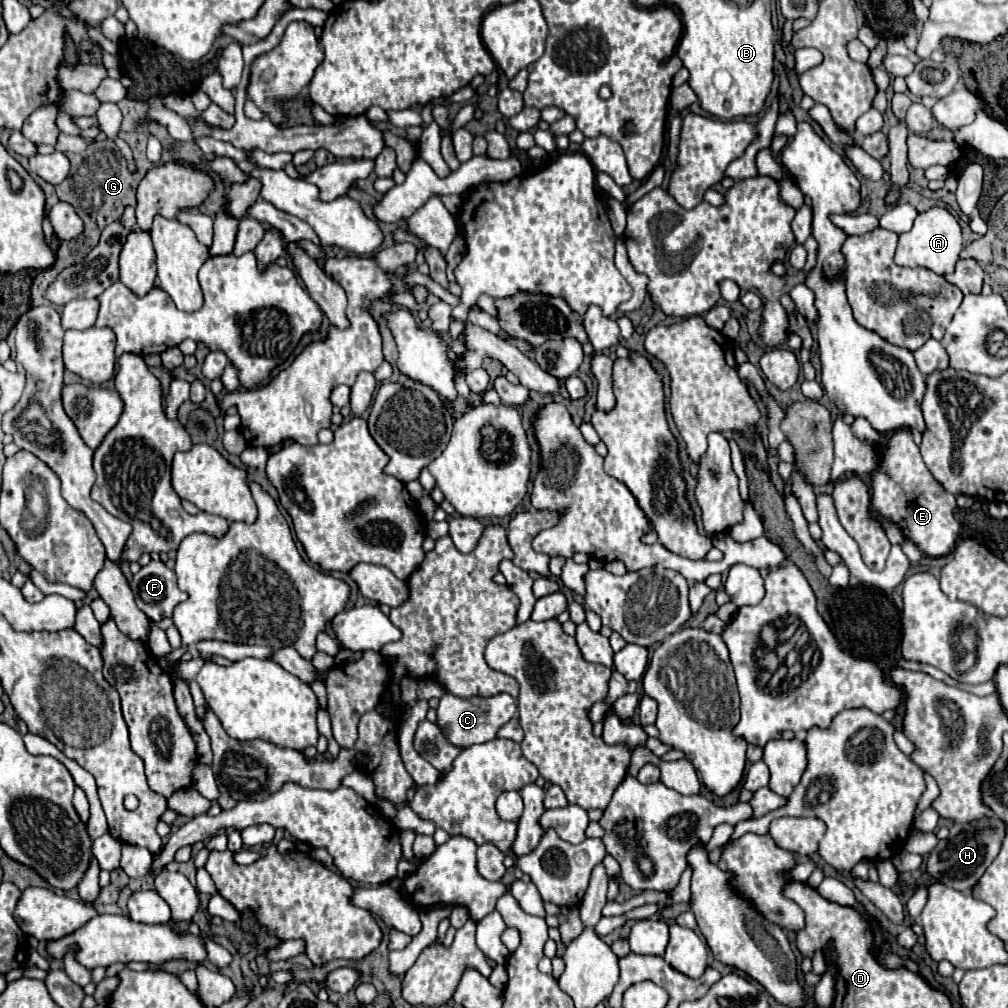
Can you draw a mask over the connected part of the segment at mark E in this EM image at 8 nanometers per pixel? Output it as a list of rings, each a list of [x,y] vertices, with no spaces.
[[[898,429],[888,437],[880,463],[870,473],[870,493],[870,509],[874,515],[900,525],[904,537],[924,555],[944,557],[954,549],[960,535],[960,523],[954,517],[956,497],[944,491],[944,487],[930,475],[908,429]]]

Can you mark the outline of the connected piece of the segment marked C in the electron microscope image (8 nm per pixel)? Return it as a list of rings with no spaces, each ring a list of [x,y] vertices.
[[[444,689],[444,695],[440,697],[440,705],[436,713],[436,724],[445,733],[448,741],[454,743],[456,747],[466,749],[474,743],[486,743],[486,741],[496,739],[498,729],[516,715],[516,699],[508,693],[498,693],[496,697],[462,699],[462,697],[450,695],[450,691]]]

